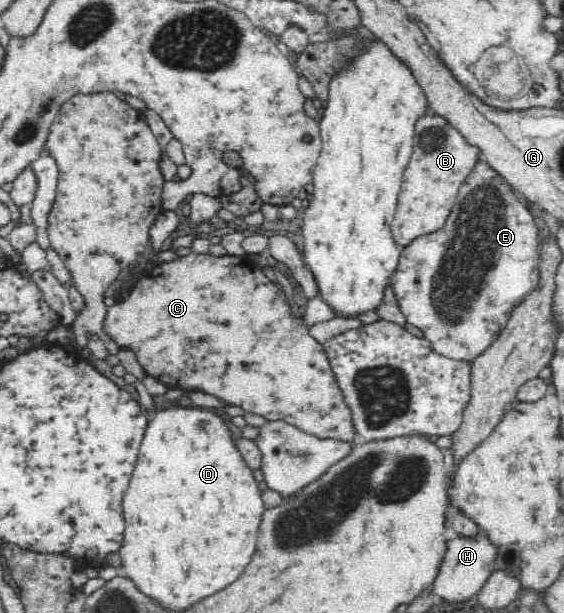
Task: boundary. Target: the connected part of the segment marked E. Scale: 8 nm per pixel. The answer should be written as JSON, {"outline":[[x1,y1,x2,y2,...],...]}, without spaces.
{"outline":[[482,159,466,179,466,185,462,185,446,225,440,231,421,235,399,248,397,266,388,276,386,285,392,290,405,323,422,333,421,338,431,354,454,362,471,363,490,347,506,327,509,313,514,309,514,299,520,304,524,295,538,283,541,249,537,232,533,211,518,201,505,179]]}

